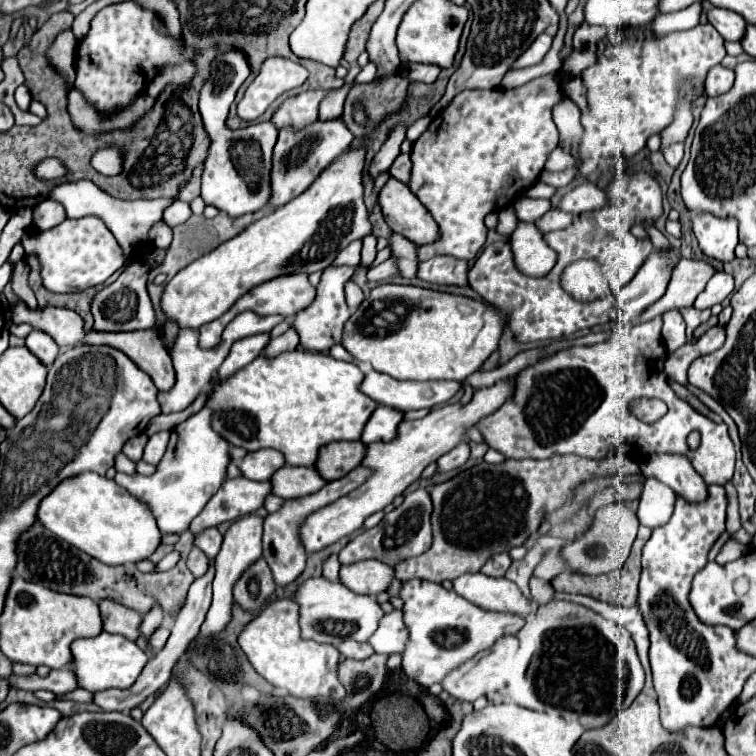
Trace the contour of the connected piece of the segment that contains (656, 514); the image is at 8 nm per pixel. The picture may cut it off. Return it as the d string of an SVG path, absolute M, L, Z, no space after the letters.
M645 478L643 496L639 500L639 522L647 528L657 528L669 522L675 508L675 492L655 478Z

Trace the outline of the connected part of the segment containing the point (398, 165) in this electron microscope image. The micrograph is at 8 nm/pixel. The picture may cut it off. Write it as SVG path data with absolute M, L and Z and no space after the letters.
M399 154L399 158L393 162L393 166L389 168L389 174L393 178L399 178L401 182L409 182L409 174L411 172L411 156L409 154Z

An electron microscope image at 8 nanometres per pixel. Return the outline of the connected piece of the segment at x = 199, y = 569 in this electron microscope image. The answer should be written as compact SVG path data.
M193 548L191 554L189 554L189 560L187 560L187 568L191 570L191 574L193 574L195 578L199 578L199 576L203 576L205 570L209 568L209 558L207 558L199 548Z

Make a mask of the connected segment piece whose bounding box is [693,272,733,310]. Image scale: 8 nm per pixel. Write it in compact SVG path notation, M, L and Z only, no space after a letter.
M717 272L705 286L705 290L697 296L693 308L707 310L715 304L721 304L733 292L733 278L725 272Z

